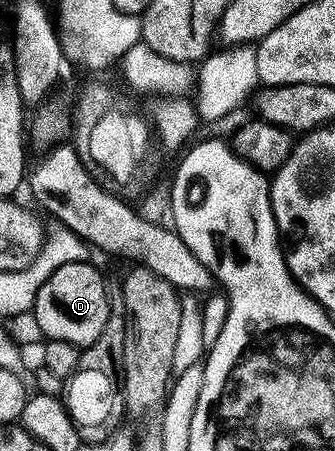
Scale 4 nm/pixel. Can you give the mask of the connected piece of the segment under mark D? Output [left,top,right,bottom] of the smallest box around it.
[33,263,111,349]

